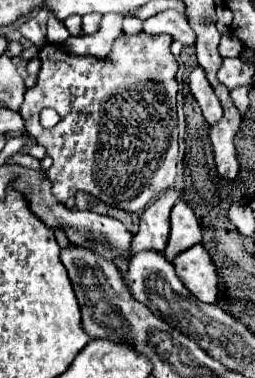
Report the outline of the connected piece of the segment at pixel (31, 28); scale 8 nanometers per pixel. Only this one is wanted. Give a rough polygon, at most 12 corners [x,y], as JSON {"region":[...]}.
{"region":[[29,18],[21,26],[23,38],[34,45],[46,39],[35,18]]}

